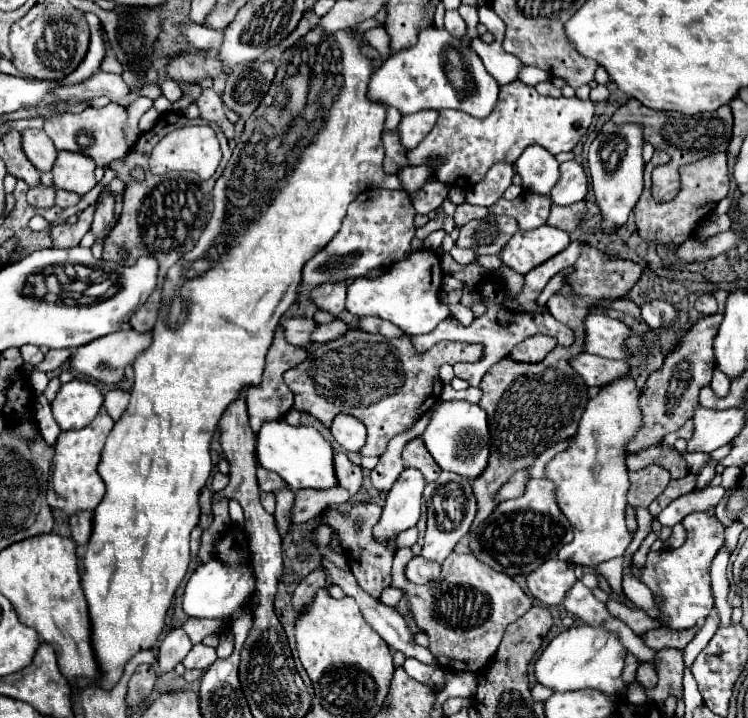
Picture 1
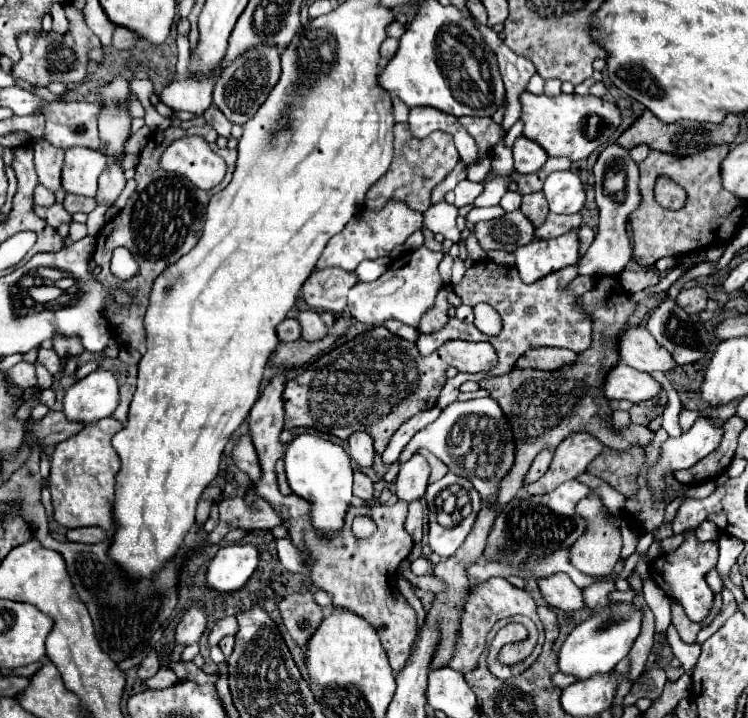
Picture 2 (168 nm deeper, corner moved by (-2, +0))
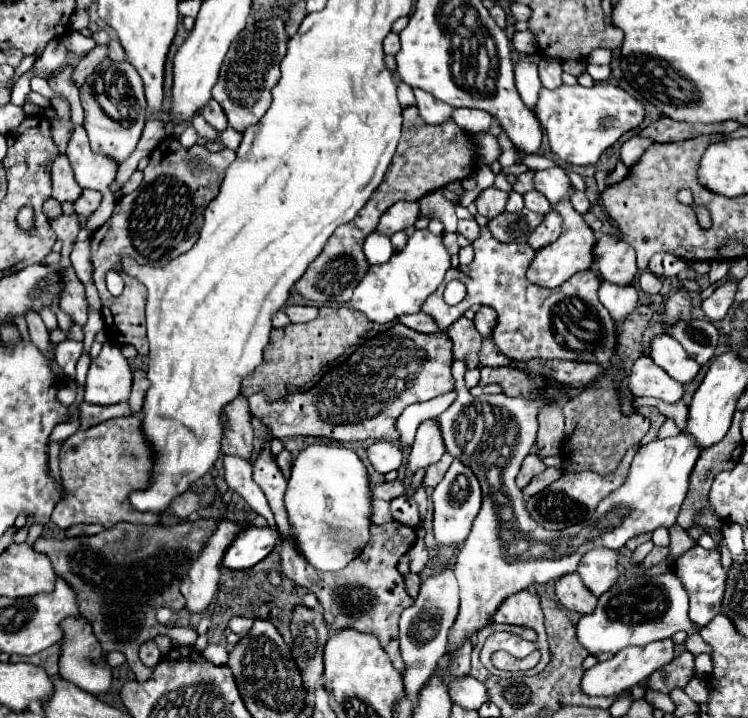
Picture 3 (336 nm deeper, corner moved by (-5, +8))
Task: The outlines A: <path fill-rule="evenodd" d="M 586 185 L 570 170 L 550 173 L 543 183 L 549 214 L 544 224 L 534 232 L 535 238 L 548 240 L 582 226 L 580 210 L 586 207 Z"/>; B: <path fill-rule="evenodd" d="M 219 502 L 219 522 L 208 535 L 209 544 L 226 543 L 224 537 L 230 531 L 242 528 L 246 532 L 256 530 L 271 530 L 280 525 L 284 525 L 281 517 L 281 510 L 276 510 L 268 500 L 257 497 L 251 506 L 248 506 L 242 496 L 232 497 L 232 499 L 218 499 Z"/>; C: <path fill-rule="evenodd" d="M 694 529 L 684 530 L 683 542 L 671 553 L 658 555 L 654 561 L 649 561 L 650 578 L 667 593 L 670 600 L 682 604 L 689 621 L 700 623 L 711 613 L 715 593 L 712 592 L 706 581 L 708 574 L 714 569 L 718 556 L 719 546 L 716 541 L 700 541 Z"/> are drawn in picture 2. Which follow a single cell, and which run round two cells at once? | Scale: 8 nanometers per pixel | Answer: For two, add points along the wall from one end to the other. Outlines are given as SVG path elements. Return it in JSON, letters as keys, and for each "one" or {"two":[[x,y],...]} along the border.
{"A":{"two":[[549,212],[564,213],[579,212]]},"B":"one","C":"one"}

